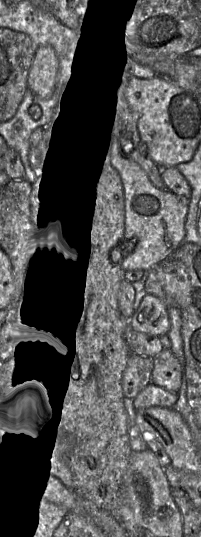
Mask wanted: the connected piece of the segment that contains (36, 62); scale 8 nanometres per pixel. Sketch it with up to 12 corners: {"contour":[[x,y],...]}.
{"contour":[[40,46],[27,79],[38,99],[56,90],[58,57],[51,46]]}

